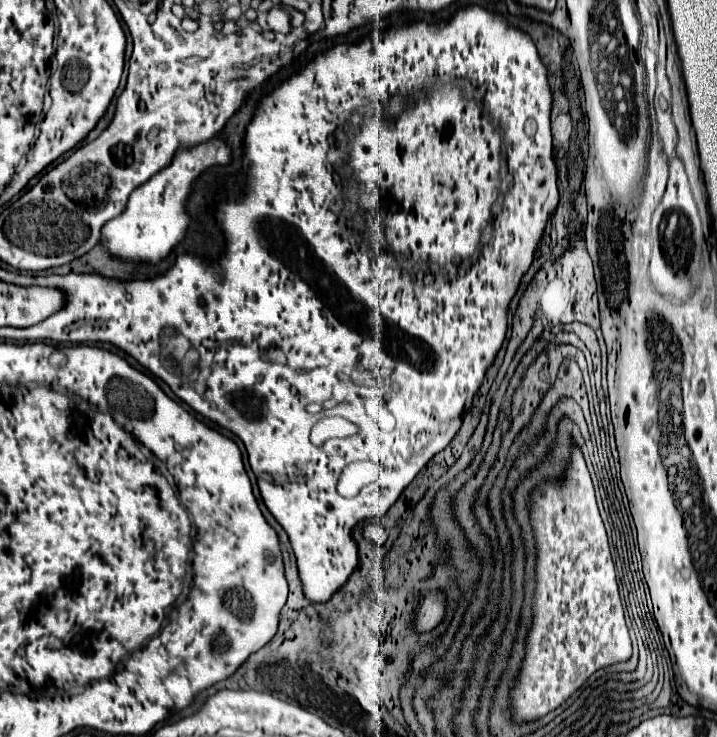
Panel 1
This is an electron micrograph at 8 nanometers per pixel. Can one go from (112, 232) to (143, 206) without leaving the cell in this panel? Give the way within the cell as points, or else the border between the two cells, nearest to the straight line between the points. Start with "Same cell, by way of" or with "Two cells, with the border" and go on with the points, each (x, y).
Same cell, by way of (130, 219)

